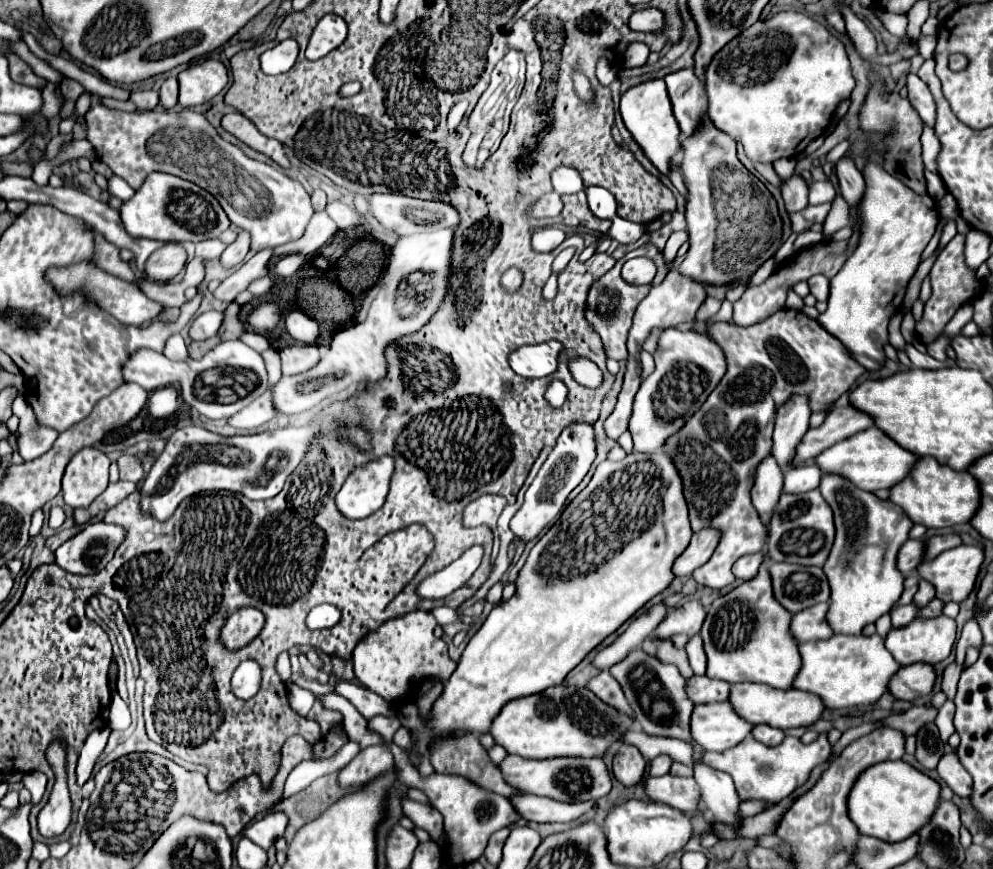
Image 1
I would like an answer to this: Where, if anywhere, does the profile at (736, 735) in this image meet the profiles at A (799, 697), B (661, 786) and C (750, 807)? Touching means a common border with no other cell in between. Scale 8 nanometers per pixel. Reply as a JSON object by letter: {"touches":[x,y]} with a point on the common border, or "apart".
{"A":{"touches":[738,714]},"B":"apart","C":"apart"}

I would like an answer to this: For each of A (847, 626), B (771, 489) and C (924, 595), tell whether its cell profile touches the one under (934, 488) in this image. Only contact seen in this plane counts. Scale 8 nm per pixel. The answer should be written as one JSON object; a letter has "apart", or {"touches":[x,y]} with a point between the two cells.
{"A":{"touches":[902,510]},"B":"apart","C":"apart"}

